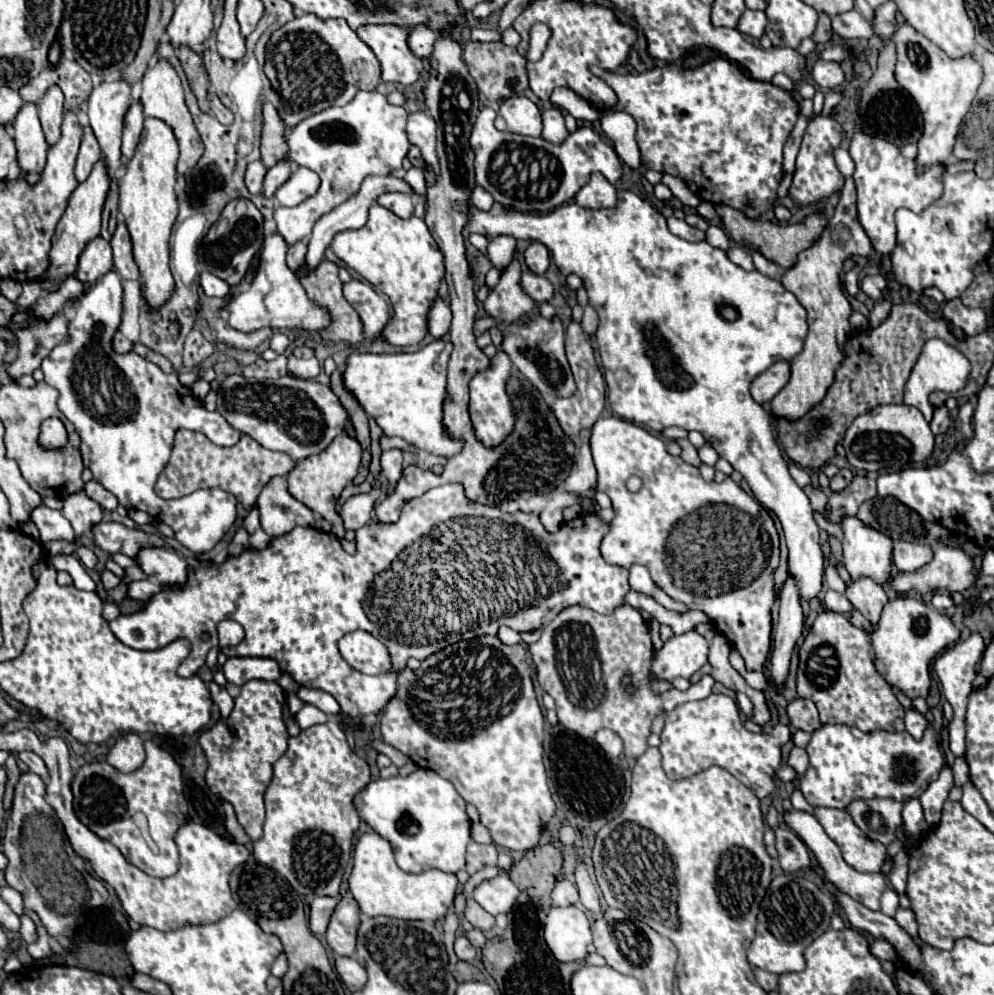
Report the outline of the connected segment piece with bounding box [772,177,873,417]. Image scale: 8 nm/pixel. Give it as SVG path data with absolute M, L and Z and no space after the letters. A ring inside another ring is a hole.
M852 177L846 178L840 190L840 203L836 205L834 217L828 221L828 227L822 235L804 249L796 263L784 271L780 283L792 291L798 301L808 311L808 339L804 341L802 353L792 359L792 375L788 385L772 399L772 411L776 417L802 417L824 399L824 393L832 385L832 377L836 365L840 365L842 345L848 339L850 329L850 315L852 307L841 288L841 272L843 262L853 255L869 258L872 253L871 241L858 220L856 208L856 186ZM852 243L852 247L850 247ZM842 259L842 261L840 261Z

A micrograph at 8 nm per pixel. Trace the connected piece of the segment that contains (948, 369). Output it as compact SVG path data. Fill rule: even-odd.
M942 339L928 341L910 373L910 379L906 383L906 393L904 393L904 405L912 405L922 411L926 421L932 421L932 411L934 407L928 403L930 391L949 391L956 392L962 389L967 382L968 373L970 373L970 363L968 359L954 347L944 343ZM954 377L954 383L952 383Z

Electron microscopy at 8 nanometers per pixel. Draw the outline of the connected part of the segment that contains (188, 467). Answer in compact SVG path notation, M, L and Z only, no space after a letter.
M178 429L170 461L158 475L154 489L162 499L176 499L190 495L202 487L220 487L224 491L234 493L246 509L252 509L262 487L274 475L290 473L292 467L294 459L290 459L286 453L268 451L248 435L242 434L240 441L233 447L220 447L210 443L210 439L204 433Z

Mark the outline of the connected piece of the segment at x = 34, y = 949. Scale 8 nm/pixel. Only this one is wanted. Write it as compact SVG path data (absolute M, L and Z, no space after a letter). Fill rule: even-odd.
M26 909L26 915L36 923L36 941L28 945L28 953L30 953L34 959L44 959L44 957L48 957L48 955L52 953L52 949L50 949L50 939L52 939L52 937L48 935L46 927L42 925L40 917L38 917L34 911Z

